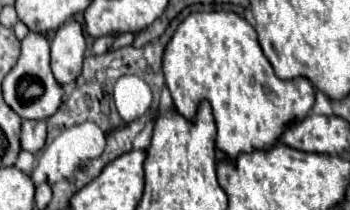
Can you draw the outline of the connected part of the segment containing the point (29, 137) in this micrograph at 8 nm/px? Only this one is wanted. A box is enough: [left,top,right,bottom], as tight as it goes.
[20,120,46,152]

